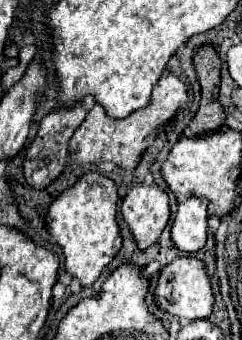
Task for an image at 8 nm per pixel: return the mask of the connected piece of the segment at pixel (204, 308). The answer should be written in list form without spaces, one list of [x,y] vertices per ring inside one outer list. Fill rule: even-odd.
[[[179,256],[171,264],[163,266],[157,288],[155,288],[155,300],[163,306],[165,312],[169,312],[171,316],[177,316],[185,322],[207,318],[213,310],[215,298],[211,292],[209,276],[205,272],[205,264],[193,256]]]

